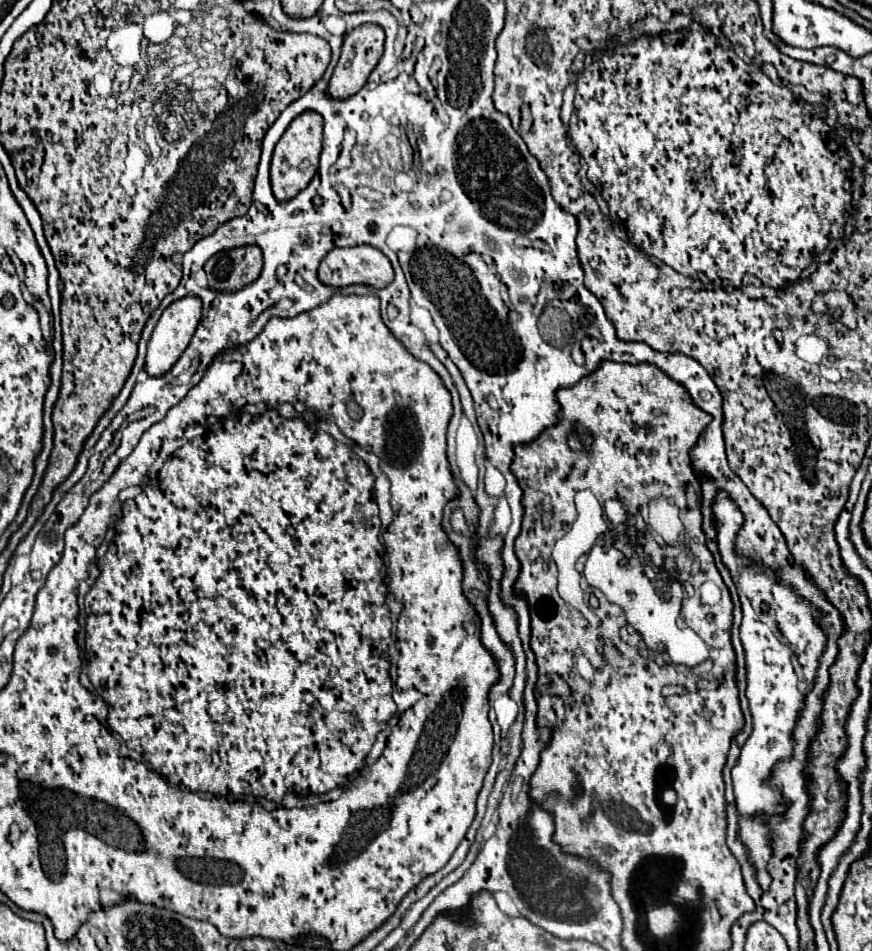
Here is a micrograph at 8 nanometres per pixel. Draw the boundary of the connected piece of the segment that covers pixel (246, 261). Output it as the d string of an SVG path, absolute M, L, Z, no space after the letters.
M256 245L220 251L206 261L204 271L208 275L208 289L240 291L258 279L262 271L262 251Z

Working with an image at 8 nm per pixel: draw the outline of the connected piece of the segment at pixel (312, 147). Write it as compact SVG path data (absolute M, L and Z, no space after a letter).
M306 111L290 123L290 127L284 131L280 141L276 143L276 149L272 155L270 181L278 203L294 199L312 181L318 169L320 151L322 151L322 117L314 111Z

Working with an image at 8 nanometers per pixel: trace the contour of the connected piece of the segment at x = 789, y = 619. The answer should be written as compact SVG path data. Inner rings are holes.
M718 491L716 501L712 505L718 529L718 547L722 553L724 565L730 569L732 579L738 587L738 595L742 601L742 625L740 639L746 651L748 663L748 687L746 697L750 701L750 713L754 719L754 731L750 739L744 743L740 759L732 769L734 779L734 795L736 807L740 813L740 839L748 847L750 861L758 869L758 883L762 889L768 889L770 875L766 873L766 863L770 859L770 833L764 825L764 815L782 813L784 805L780 805L780 793L764 781L770 775L770 769L780 759L788 759L792 755L792 729L802 709L804 693L812 687L812 679L818 667L818 659L826 645L824 631L816 625L812 605L806 599L796 597L788 587L780 585L772 571L764 567L754 567L742 557L734 555L734 535L740 529L744 517L734 505L734 501ZM752 579L762 581L762 589L756 591L752 587Z

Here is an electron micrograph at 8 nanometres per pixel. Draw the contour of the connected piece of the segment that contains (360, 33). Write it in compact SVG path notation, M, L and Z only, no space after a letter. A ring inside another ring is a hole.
M366 23L366 25L356 27L354 31L350 31L344 39L342 55L338 59L338 65L336 65L336 69L330 77L328 97L330 99L348 99L348 97L356 95L356 91L360 91L360 87L364 87L368 75L372 73L372 69L380 61L382 51L384 51L384 31L382 31L382 27Z

